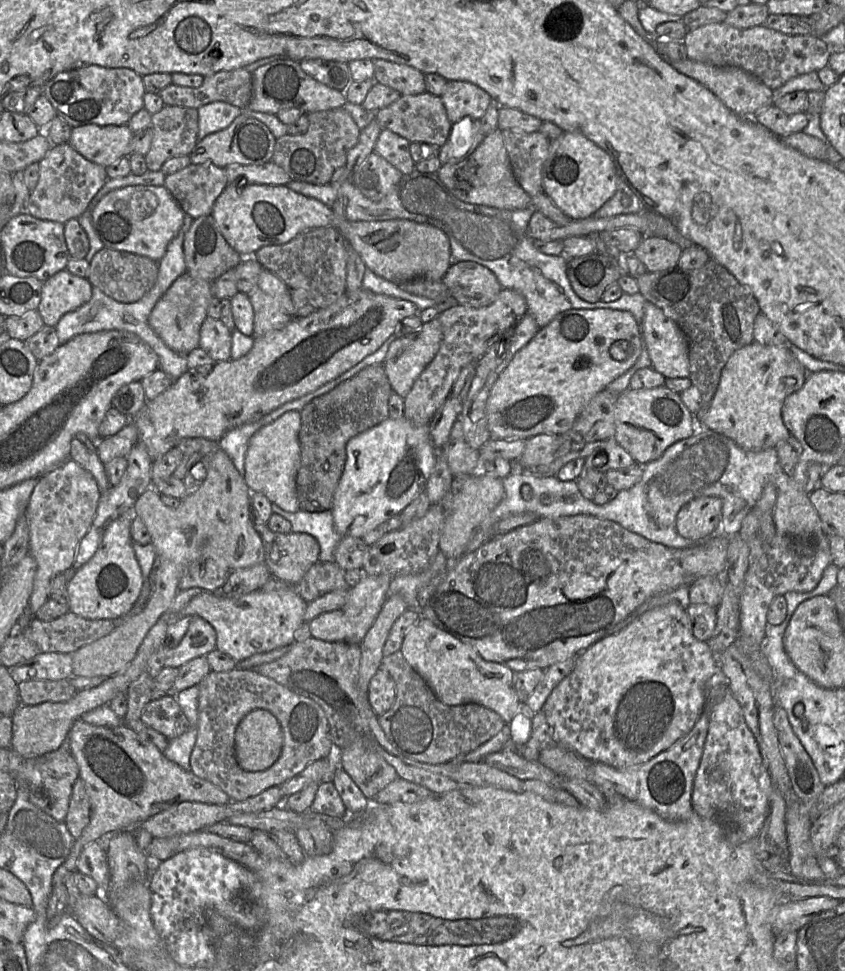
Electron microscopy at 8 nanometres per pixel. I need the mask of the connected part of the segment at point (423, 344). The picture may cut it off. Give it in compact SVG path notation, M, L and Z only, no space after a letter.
M437 317L423 323L416 333L396 338L391 343L383 365L393 392L403 398L406 397L415 380L437 354L442 338L442 326Z

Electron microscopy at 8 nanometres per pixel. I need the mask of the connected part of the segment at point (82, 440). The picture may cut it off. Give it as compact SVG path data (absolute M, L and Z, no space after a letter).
M83 433L76 434L71 440L70 460L90 472L102 492L111 487L105 465L98 456L96 440L90 440Z

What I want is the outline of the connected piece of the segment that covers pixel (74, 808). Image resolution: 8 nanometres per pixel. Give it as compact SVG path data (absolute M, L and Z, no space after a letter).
M79 777L73 785L65 824L76 840L90 821L91 802L85 784Z

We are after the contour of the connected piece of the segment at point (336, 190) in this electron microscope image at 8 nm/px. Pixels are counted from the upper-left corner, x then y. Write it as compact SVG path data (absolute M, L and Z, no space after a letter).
M414 169L410 174L403 174L398 184L383 199L377 202L372 201L368 199L367 197L365 197L360 192L360 190L352 183L351 180L345 180L343 182L337 182L335 184L326 184L326 185L315 185L315 184L311 184L311 183L307 183L303 181L292 180L291 182L287 184L287 187L292 189L296 193L302 194L307 197L315 198L330 207L332 207L333 203L338 198L340 197L346 198L348 201L345 207L345 214L346 214L346 218L350 221L386 221L386 220L395 220L395 219L407 219L407 220L412 220L418 223L427 223L427 224L436 226L437 228L444 231L449 238L452 264L456 262L460 262L460 261L474 261L474 262L477 262L489 268L495 274L495 276L497 277L503 289L515 290L524 297L527 303L527 314L531 315L535 319L540 329L545 327L556 315L564 311L570 310L570 309L601 309L601 308L606 309L606 308L609 308L609 309L629 311L634 316L636 322L640 326L640 331L641 331L641 323L642 323L642 318L643 318L643 307L644 307L644 303L646 302L646 299L643 297L643 295L640 292L637 292L635 294L623 293L617 300L612 301L612 302L604 302L600 300L595 303L589 303L581 299L572 289L569 279L567 277L566 268L567 268L568 259L564 255L547 255L547 254L540 252L534 245L535 239L533 239L528 234L529 221L535 210L532 207L528 207L526 209L519 209L519 210L506 210L506 209L493 208L493 207L489 207L485 205L465 203L457 199L450 192L450 190L439 179L437 173L422 173L422 172L417 171L416 169Z

